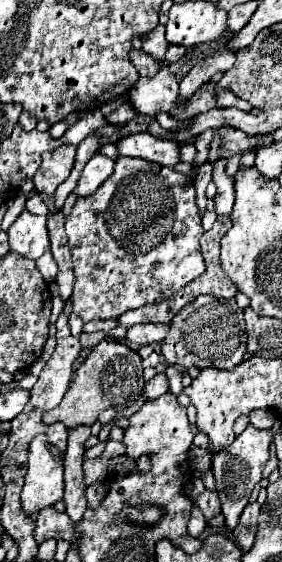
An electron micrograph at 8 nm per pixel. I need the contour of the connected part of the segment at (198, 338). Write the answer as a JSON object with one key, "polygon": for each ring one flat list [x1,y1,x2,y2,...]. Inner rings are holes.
{"polygon":[[211,294,197,296,171,320,171,330,161,344,161,356,171,366,183,368,207,368,215,366,221,370,231,370,243,360,247,350,245,340,245,320,243,308,237,306,235,298,215,298]]}

